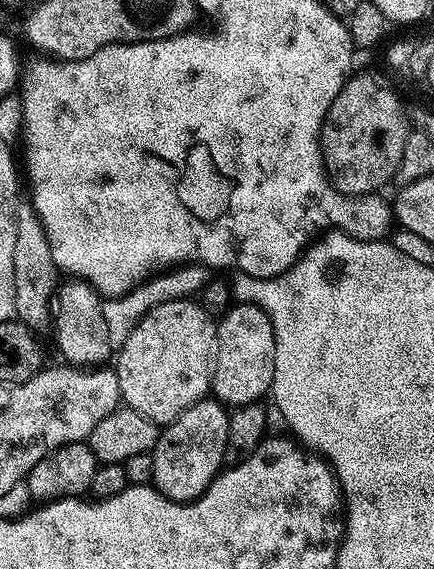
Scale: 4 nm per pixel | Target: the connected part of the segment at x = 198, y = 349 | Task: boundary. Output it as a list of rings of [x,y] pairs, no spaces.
[[[194,299],[170,300],[153,310],[149,310],[137,322],[137,326],[125,338],[125,342],[118,349],[119,364],[115,373],[119,379],[119,395],[126,407],[137,410],[154,424],[166,426],[171,424],[189,406],[204,399],[211,392],[211,374],[215,367],[215,347],[217,346],[217,324]]]

